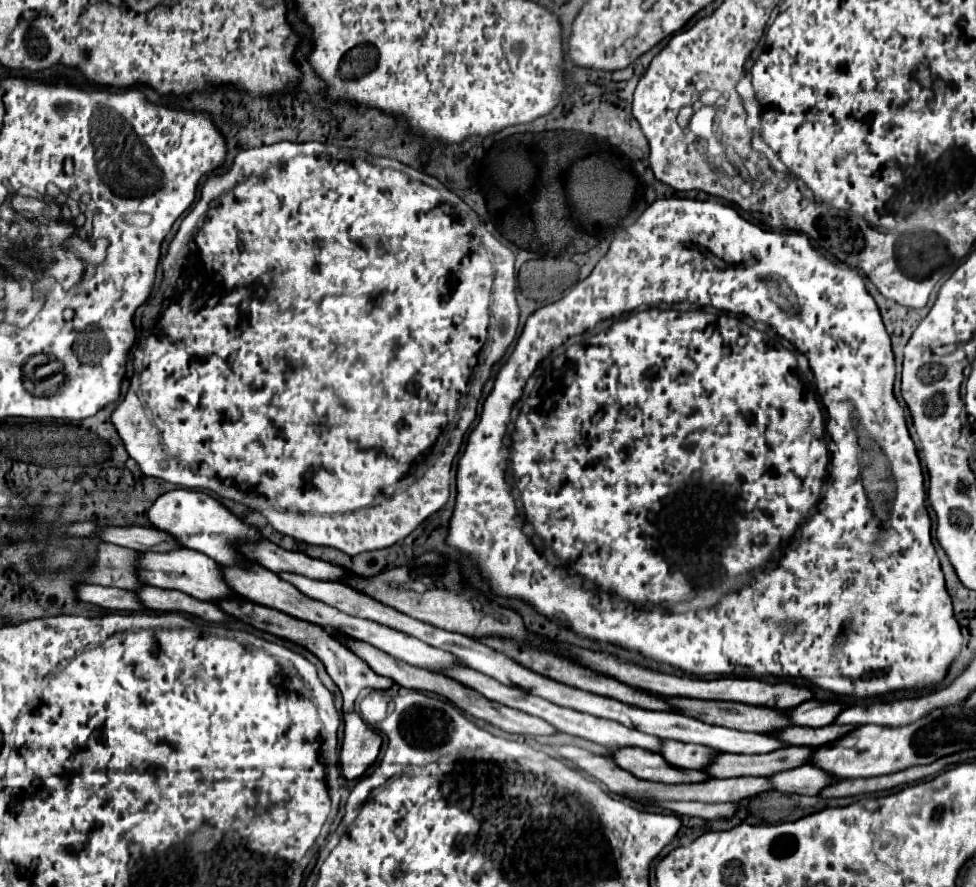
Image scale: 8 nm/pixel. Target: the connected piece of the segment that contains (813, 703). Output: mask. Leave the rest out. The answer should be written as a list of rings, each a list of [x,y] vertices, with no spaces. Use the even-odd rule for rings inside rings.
[[[808,700],[804,704],[798,704],[796,708],[788,710],[788,722],[792,726],[806,726],[806,728],[820,728],[832,724],[836,718],[836,712],[840,712],[844,706],[834,704],[834,702],[818,702],[818,700]]]

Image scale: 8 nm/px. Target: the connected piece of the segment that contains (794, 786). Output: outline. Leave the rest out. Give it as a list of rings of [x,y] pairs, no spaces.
[[[806,764],[798,768],[790,768],[786,772],[776,772],[774,776],[768,776],[768,780],[772,788],[778,792],[808,794],[808,796],[816,796],[822,786],[828,786],[834,782],[834,780],[828,780],[824,772],[816,772],[816,768],[808,768]]]

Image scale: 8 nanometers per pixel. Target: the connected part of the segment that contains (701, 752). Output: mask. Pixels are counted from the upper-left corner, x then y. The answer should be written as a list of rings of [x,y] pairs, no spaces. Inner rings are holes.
[[[660,740],[660,754],[672,766],[702,770],[704,764],[708,764],[708,760],[712,760],[716,750],[698,746],[698,744],[682,744],[676,740]]]

